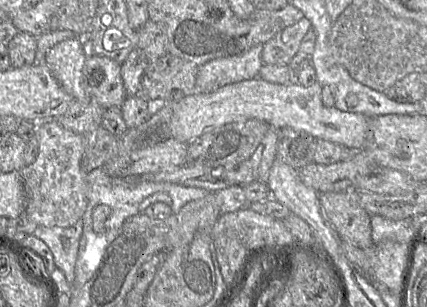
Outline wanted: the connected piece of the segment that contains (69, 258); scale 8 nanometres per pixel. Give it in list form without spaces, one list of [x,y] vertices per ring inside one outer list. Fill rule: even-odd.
[[[81,219],[71,227],[38,226],[33,232],[35,237],[41,239],[49,247],[56,267],[64,273],[70,285],[73,285],[75,280],[75,264],[82,232]]]

